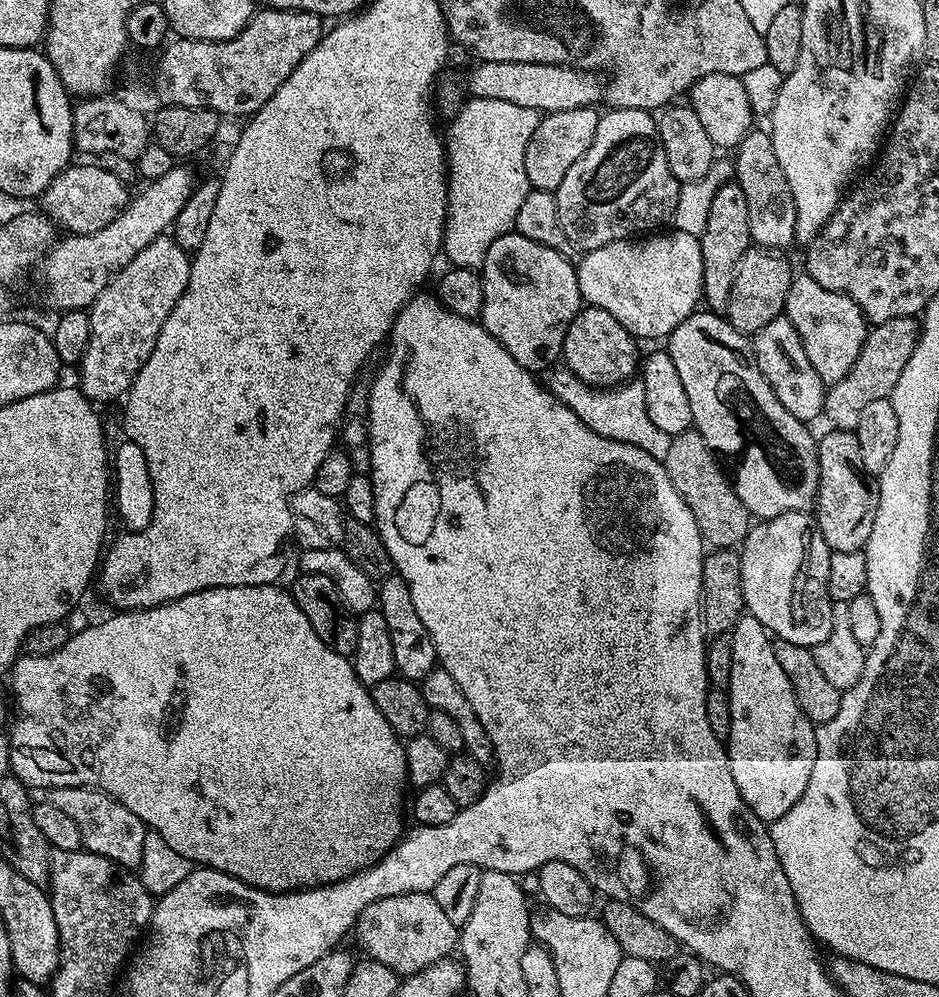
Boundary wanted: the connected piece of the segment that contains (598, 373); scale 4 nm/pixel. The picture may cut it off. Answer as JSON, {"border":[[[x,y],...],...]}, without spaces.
{"border":[[[584,306],[568,323],[562,360],[584,384],[593,388],[614,388],[637,375],[642,356],[636,353],[636,347],[636,337],[629,334],[618,318],[606,314],[601,308]]]}

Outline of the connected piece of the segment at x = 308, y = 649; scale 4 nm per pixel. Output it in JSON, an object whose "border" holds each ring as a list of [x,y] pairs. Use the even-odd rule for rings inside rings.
{"border":[[[276,584],[207,588],[169,604],[159,604],[157,608],[120,610],[115,614],[101,624],[92,624],[81,632],[73,631],[66,646],[54,650],[54,654],[24,654],[12,665],[10,692],[14,697],[14,723],[12,736],[7,739],[11,775],[32,790],[66,786],[96,788],[122,802],[130,814],[138,814],[145,826],[157,832],[193,865],[225,872],[264,892],[299,892],[302,888],[345,880],[378,863],[394,847],[406,828],[404,788],[409,783],[404,744],[390,722],[382,718],[378,706],[374,706],[372,693],[358,678],[351,659],[335,652],[332,645],[314,634],[310,618],[298,610],[291,591],[283,592]]]}

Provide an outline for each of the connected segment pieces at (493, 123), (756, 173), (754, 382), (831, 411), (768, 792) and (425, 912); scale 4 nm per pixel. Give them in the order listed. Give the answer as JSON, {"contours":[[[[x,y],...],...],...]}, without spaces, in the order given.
{"contours":[[[[468,98],[463,101],[460,113],[450,120],[448,125],[448,136],[446,132],[446,163],[448,166],[448,219],[444,222],[444,242],[442,245],[443,259],[448,259],[447,262],[454,268],[475,268],[477,270],[483,269],[484,259],[486,258],[486,250],[490,250],[490,242],[494,242],[494,238],[502,238],[502,234],[513,231],[516,226],[516,219],[518,218],[518,210],[522,207],[522,202],[526,202],[526,194],[530,191],[530,185],[526,178],[526,146],[530,142],[530,138],[534,134],[534,130],[540,125],[542,116],[541,113],[535,112],[533,108],[527,108],[526,106],[514,106],[514,102],[502,102],[501,100],[495,100],[494,98]]],[[[767,131],[748,132],[734,150],[734,182],[746,194],[752,244],[769,250],[793,247],[796,244],[794,194],[790,194],[790,182],[786,182],[786,174],[778,166],[778,154],[774,154],[774,142]]],[[[697,310],[691,312],[685,320],[678,322],[678,326],[666,338],[666,351],[670,354],[670,358],[674,358],[674,366],[678,370],[678,378],[682,378],[682,386],[686,390],[686,398],[690,401],[690,414],[692,415],[692,423],[695,431],[702,434],[702,438],[706,441],[712,451],[724,456],[736,456],[736,476],[734,472],[734,487],[738,498],[746,506],[746,510],[760,520],[769,520],[778,514],[786,514],[787,512],[807,512],[815,505],[816,492],[820,489],[820,467],[818,466],[818,440],[805,421],[794,418],[794,414],[790,414],[790,410],[786,410],[786,406],[782,406],[782,402],[778,402],[778,398],[774,394],[774,390],[770,386],[770,382],[766,382],[766,378],[762,374],[762,370],[758,370],[758,362],[754,358],[754,350],[752,349],[752,341],[749,337],[743,336],[738,330],[734,330],[734,326],[721,313],[711,310]]],[[[915,316],[892,318],[890,322],[875,325],[858,354],[858,362],[850,366],[850,374],[825,391],[823,419],[828,419],[833,429],[855,430],[862,409],[868,403],[891,397],[898,377],[906,370],[906,362],[910,362],[910,354],[914,354],[919,337],[920,324]]],[[[744,614],[731,629],[734,642],[734,666],[730,666],[730,682],[726,689],[730,698],[730,734],[726,741],[730,774],[734,774],[734,782],[742,794],[744,804],[762,821],[771,822],[782,818],[798,798],[806,790],[810,782],[810,770],[814,770],[816,761],[816,728],[808,721],[806,714],[798,706],[798,698],[794,698],[794,690],[790,686],[790,678],[778,666],[778,658],[774,658],[772,649],[773,637],[768,629],[758,622],[758,618]]],[[[431,892],[394,894],[378,902],[370,902],[356,920],[354,937],[369,960],[390,966],[397,976],[405,978],[439,960],[447,960],[458,948],[458,926],[434,902]]]]}

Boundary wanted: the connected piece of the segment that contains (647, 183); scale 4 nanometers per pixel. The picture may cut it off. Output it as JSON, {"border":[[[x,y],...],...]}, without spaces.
{"border":[[[619,106],[611,110],[613,112],[605,111],[601,115],[594,142],[586,150],[586,154],[582,154],[582,158],[578,158],[578,162],[574,162],[574,166],[566,170],[562,186],[558,186],[554,193],[558,202],[558,222],[562,222],[566,238],[570,238],[572,245],[584,252],[594,250],[598,246],[606,246],[610,242],[651,233],[667,225],[671,221],[674,206],[678,206],[681,182],[670,172],[666,150],[663,149],[657,132],[657,121],[653,113],[643,108]]]}

